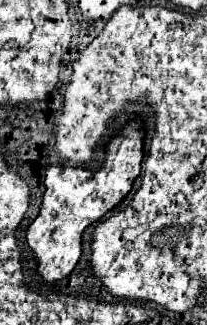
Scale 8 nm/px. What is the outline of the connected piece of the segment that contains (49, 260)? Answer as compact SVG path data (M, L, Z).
M133 116L125 128L105 146L105 162L99 168L53 164L45 174L45 194L41 212L27 230L27 242L37 256L39 274L47 282L61 280L71 274L81 256L81 240L87 226L113 210L131 190L141 172L143 160L143 126Z

